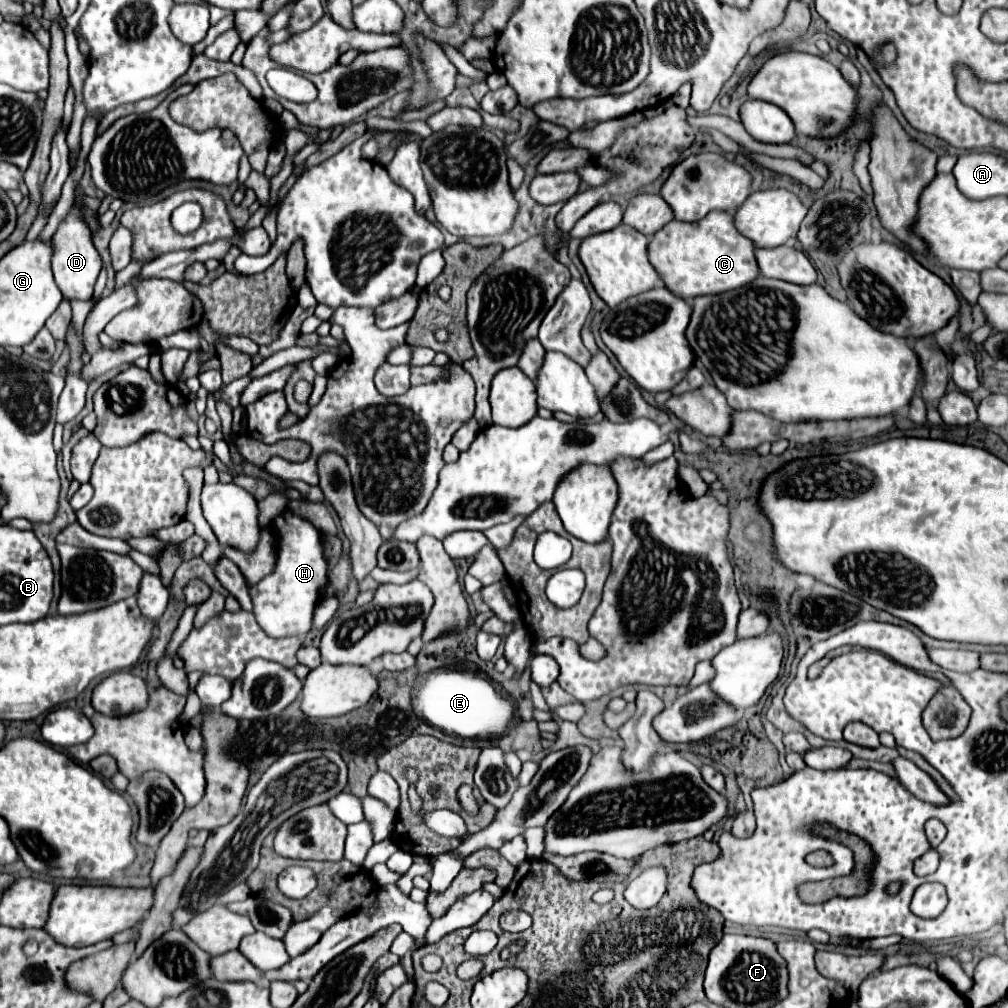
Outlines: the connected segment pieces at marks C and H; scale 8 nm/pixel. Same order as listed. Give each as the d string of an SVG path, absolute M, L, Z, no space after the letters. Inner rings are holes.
M712 212L696 224L678 222L678 220L668 222L668 226L664 226L664 230L658 230L650 240L648 258L652 260L652 266L662 276L666 288L670 288L680 298L696 298L696 296L708 296L708 294L722 294L722 292L734 290L736 286L744 286L756 280L760 274L760 268L758 268L754 250L756 250L754 242L736 230L732 214Z
M284 510L274 518L278 538L278 558L274 570L250 588L254 616L260 628L272 638L304 636L312 628L312 610L320 600L320 592L328 582L328 564L324 556L322 532L292 510Z

